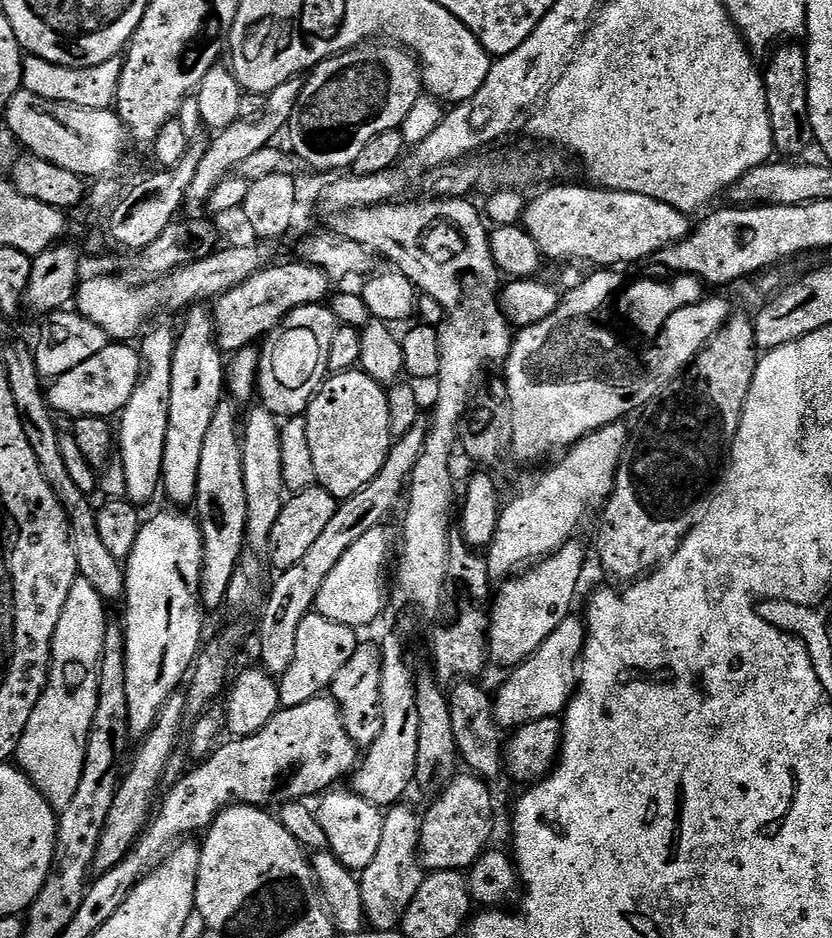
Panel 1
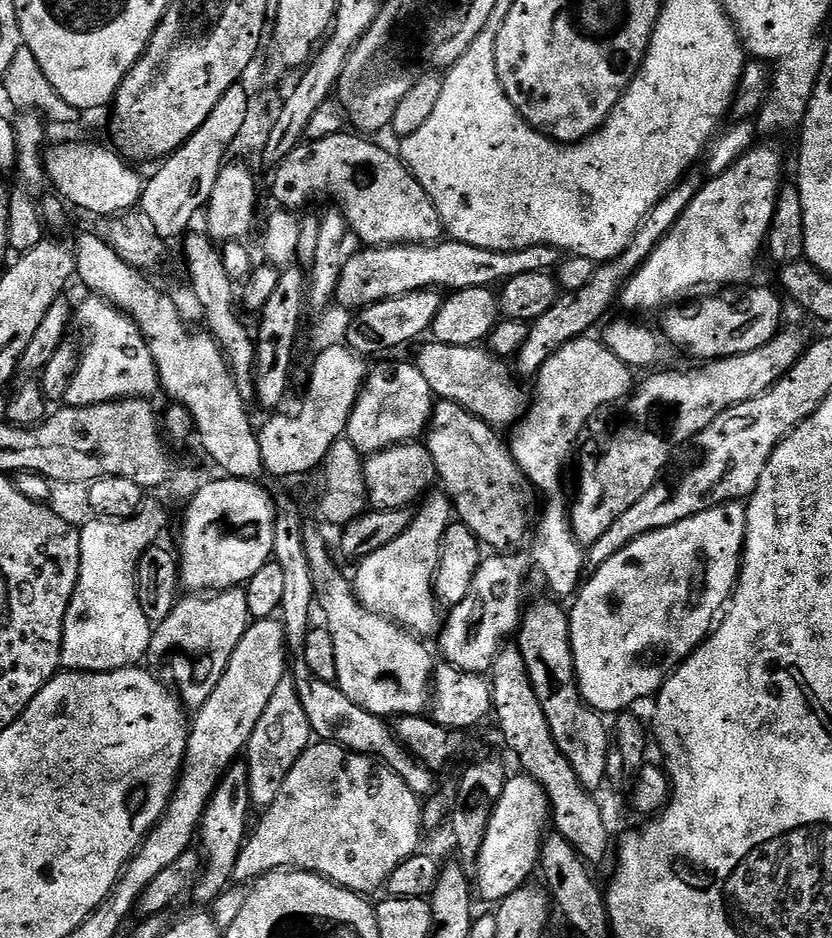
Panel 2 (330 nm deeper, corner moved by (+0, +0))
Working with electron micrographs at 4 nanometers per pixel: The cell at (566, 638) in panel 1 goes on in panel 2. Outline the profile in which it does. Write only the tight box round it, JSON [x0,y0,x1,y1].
[570,502,745,714]

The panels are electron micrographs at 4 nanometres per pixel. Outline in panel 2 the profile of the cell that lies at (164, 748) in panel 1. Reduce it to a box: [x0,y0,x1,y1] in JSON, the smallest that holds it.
[147,587,251,710]

